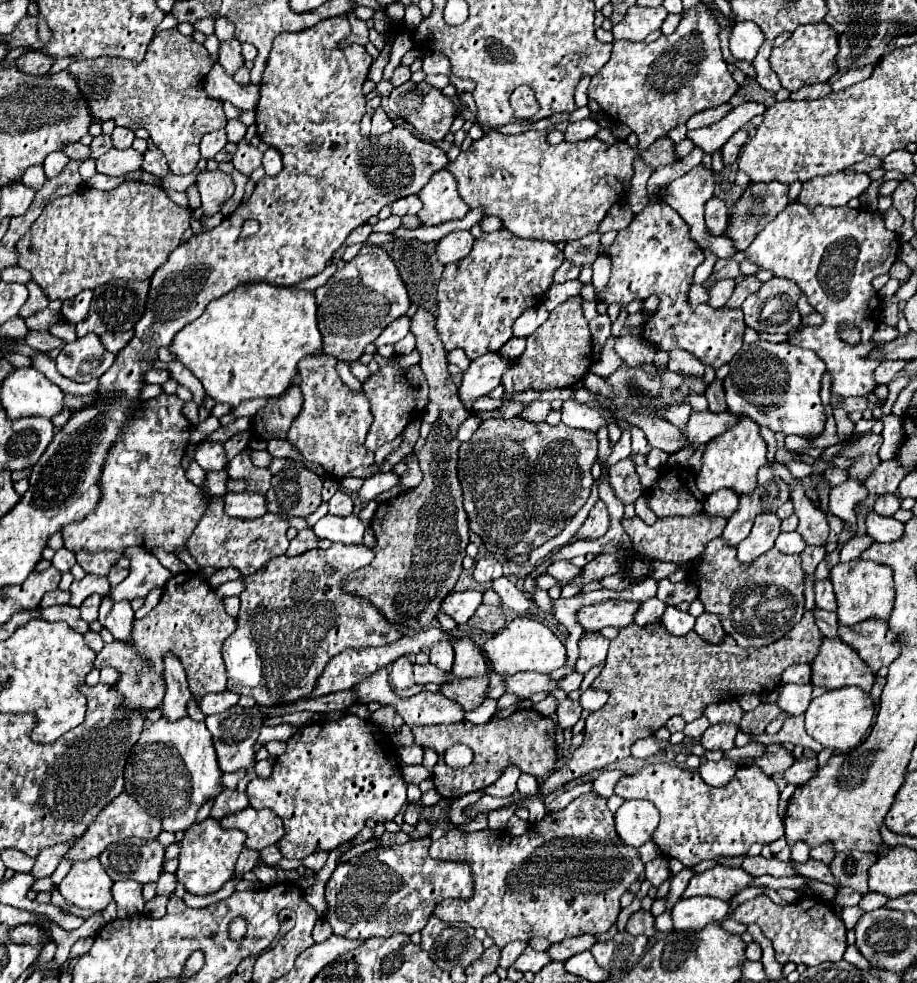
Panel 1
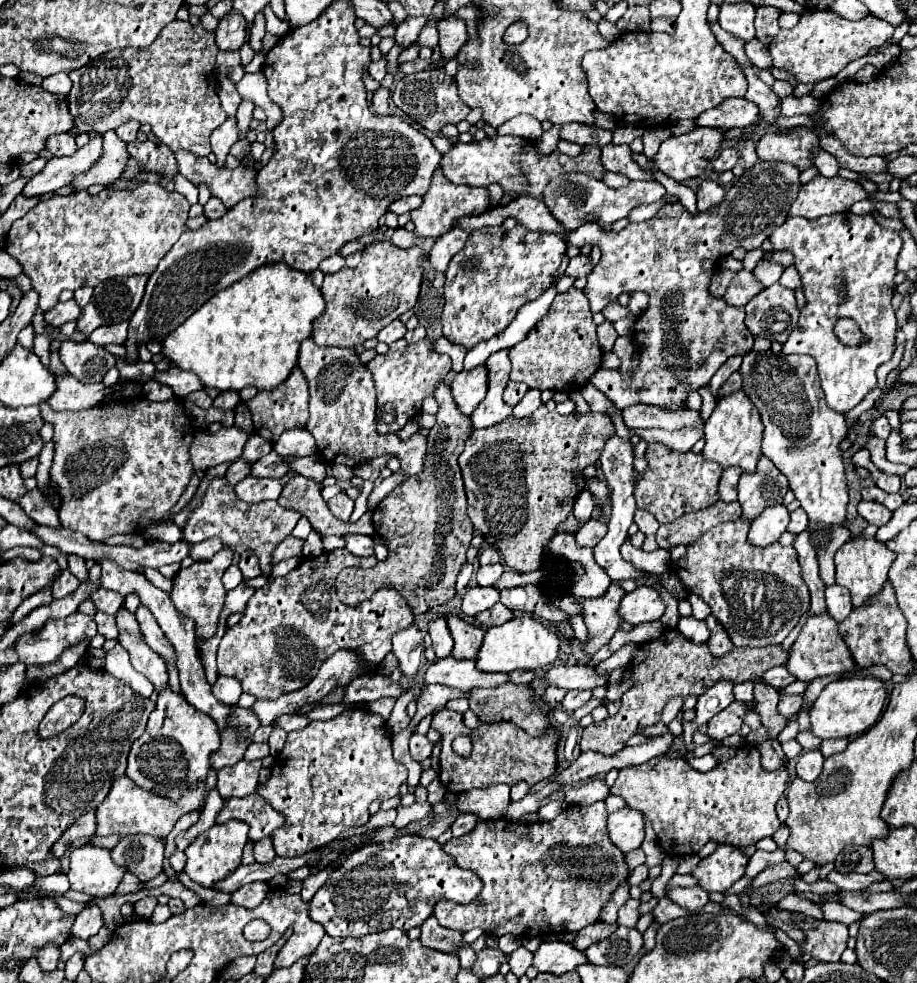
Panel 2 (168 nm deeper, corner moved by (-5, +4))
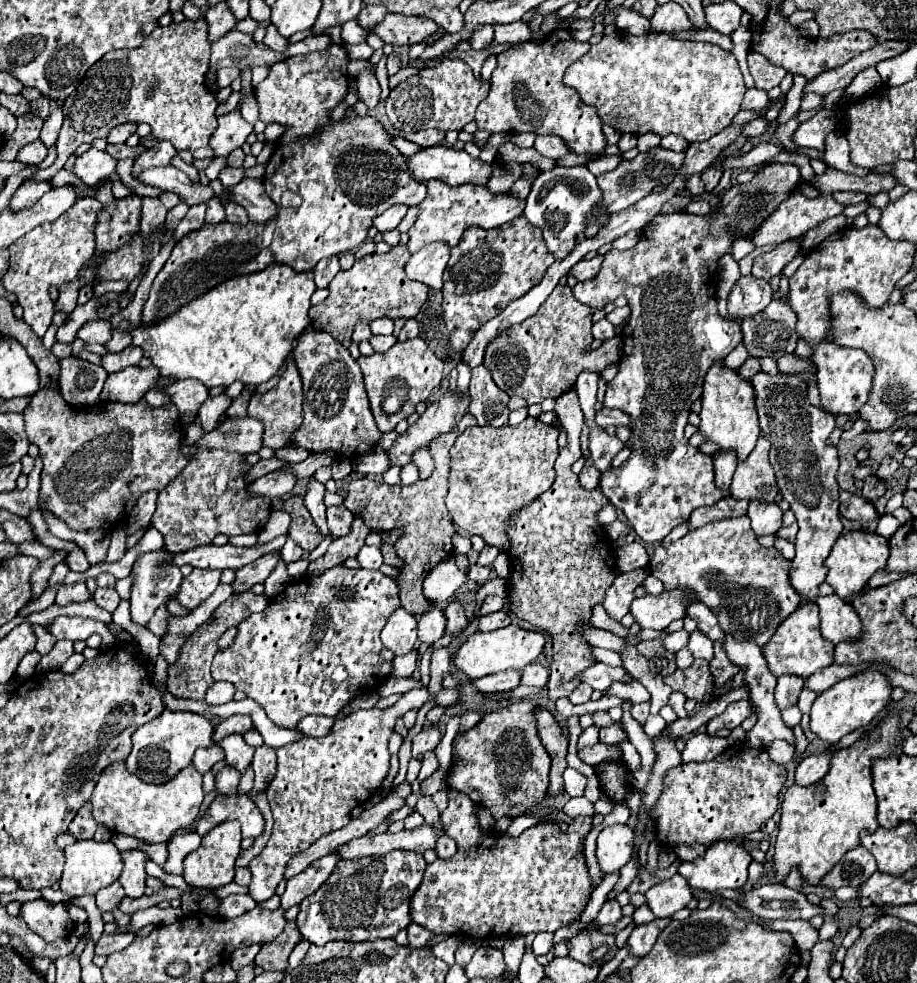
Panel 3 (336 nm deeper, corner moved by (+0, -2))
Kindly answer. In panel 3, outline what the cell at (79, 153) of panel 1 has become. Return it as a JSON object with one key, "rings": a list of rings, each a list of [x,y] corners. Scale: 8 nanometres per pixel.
{"rings":[[[38,138],[38,140],[26,144],[26,146],[20,150],[18,156],[16,156],[16,160],[26,162],[26,164],[34,164],[34,166],[36,166],[36,164],[40,164],[46,156],[48,156],[48,146]]]}

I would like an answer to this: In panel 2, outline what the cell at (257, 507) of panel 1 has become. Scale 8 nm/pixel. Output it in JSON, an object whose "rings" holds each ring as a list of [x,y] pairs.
{"rings":[[[247,476],[247,480],[241,480],[235,486],[237,498],[241,498],[243,502],[263,502],[263,500],[277,500],[279,494],[283,490],[281,480],[275,478],[253,478]]]}

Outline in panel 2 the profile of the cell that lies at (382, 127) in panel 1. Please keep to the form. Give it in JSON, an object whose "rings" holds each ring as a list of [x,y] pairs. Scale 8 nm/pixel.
{"rings":[[[379,86],[379,88],[375,90],[375,94],[373,94],[373,108],[375,108],[375,112],[381,114],[381,116],[391,114],[391,112],[389,112],[389,90],[387,90],[387,88]]]}

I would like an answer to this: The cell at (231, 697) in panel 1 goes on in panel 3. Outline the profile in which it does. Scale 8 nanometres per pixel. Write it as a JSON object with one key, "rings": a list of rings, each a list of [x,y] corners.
{"rings":[[[214,682],[212,688],[206,692],[206,702],[212,706],[220,706],[226,704],[234,698],[236,688],[230,682]]]}

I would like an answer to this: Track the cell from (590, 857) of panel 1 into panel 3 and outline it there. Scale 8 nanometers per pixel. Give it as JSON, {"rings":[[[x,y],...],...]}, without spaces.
{"rings":[[[448,790],[448,798],[450,804],[448,808],[442,812],[442,824],[446,828],[446,834],[450,834],[456,844],[458,844],[458,852],[452,858],[438,858],[436,862],[428,864],[426,874],[424,874],[424,884],[420,884],[420,890],[416,892],[416,896],[412,896],[412,920],[424,928],[428,928],[434,934],[446,934],[446,936],[462,936],[462,938],[474,938],[474,940],[490,940],[490,938],[516,938],[516,936],[526,936],[526,934],[538,934],[538,932],[556,932],[558,928],[570,926],[574,920],[578,920],[582,916],[582,910],[586,908],[590,894],[592,894],[592,876],[588,874],[588,864],[586,864],[586,856],[584,856],[584,840],[588,836],[588,832],[592,830],[592,816],[578,816],[574,818],[572,824],[568,824],[566,830],[562,830],[558,824],[552,822],[542,822],[536,824],[528,830],[524,830],[518,838],[512,838],[508,834],[500,834],[496,830],[482,830],[478,824],[478,818],[474,814],[474,808],[470,806],[468,796],[464,796],[462,792],[456,790]]]}

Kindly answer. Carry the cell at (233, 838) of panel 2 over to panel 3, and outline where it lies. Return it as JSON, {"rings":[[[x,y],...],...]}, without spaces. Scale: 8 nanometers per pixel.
{"rings":[[[224,822],[212,828],[202,838],[202,844],[196,852],[188,854],[184,858],[184,880],[190,888],[218,888],[234,880],[234,860],[240,854],[240,824],[236,822]]]}

